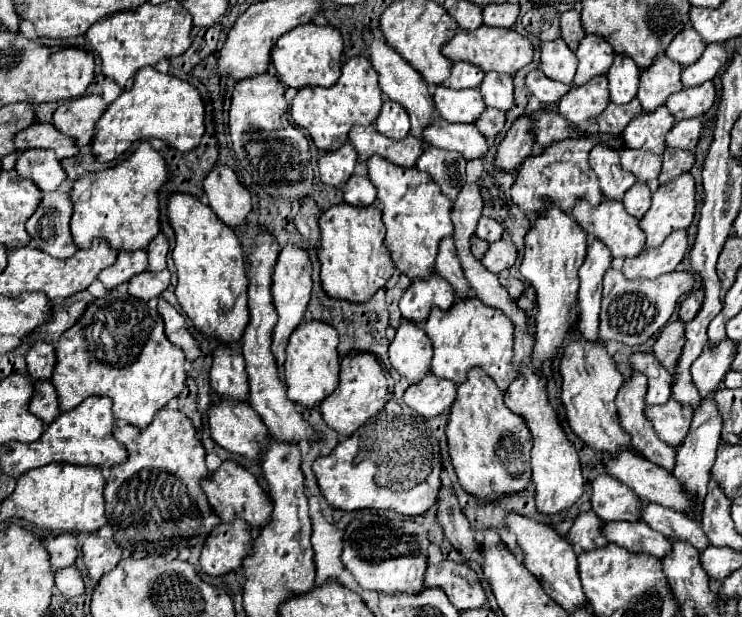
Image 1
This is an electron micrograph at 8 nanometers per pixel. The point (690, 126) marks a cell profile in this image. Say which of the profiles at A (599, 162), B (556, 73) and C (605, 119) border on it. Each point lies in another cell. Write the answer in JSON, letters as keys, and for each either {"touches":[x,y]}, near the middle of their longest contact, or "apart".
{"A":"apart","B":"apart","C":"apart"}

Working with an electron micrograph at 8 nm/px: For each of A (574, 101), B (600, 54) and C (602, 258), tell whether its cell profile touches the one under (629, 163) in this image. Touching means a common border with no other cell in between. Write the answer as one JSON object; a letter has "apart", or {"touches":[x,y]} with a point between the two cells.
{"A":"apart","B":"apart","C":"apart"}

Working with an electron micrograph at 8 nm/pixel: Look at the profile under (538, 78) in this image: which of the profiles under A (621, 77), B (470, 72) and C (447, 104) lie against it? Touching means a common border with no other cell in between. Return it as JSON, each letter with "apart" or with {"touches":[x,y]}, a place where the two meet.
{"A":"apart","B":"apart","C":"apart"}

